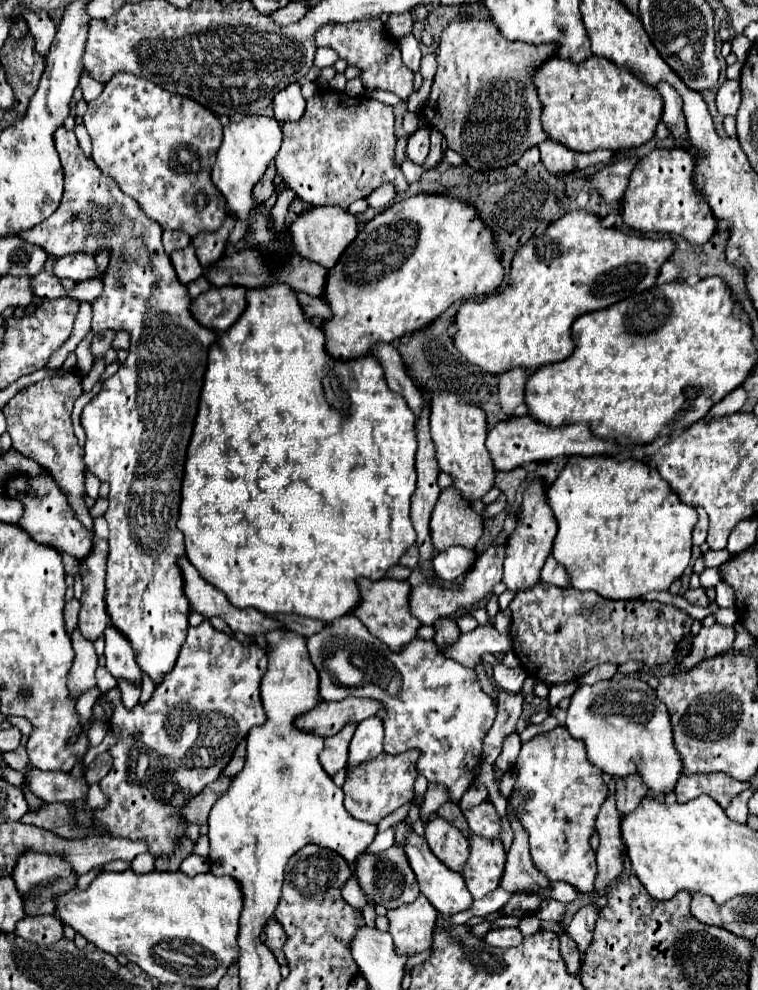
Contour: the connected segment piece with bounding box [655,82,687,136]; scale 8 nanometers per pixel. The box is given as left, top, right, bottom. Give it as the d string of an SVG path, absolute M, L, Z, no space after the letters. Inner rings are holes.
M659 82L655 88L659 90L659 94L665 100L663 122L673 130L673 136L685 134L687 126L685 126L685 116L683 116L683 100L681 100L679 92L667 82Z

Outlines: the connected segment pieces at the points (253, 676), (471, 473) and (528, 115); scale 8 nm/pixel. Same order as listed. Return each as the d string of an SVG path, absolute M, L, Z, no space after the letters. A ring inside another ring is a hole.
M203 620L199 626L189 626L187 640L185 640L185 644L183 644L183 648L181 648L181 654L179 654L179 658L177 658L175 668L165 676L165 682L161 682L161 686L155 688L151 700L149 700L145 706L135 706L133 710L127 710L127 708L121 704L121 692L119 692L119 688L109 690L105 696L107 696L107 700L109 700L109 702L113 704L113 708L115 708L113 718L111 718L111 724L113 724L113 730L117 732L119 740L117 740L117 744L109 750L111 756L113 756L113 768L111 768L111 772L99 782L103 794L109 798L109 804L107 804L105 810L97 810L95 822L101 824L101 826L105 826L105 832L111 834L111 836L121 836L121 838L129 838L129 840L145 840L147 846L149 846L149 852L151 852L153 856L163 856L163 854L173 852L173 850L177 848L177 844L179 844L177 838L185 834L185 826L187 826L187 822L185 822L183 816L179 814L181 806L183 806L189 798L193 798L195 794L199 794L207 784L215 782L215 780L219 778L221 770L229 764L229 758L233 756L233 750L235 750L237 742L241 742L241 740L247 736L249 728L261 726L261 724L267 720L265 710L263 710L263 704L261 704L261 698L259 698L259 682L261 682L265 670L267 670L267 652L265 652L259 644L243 644L243 642L239 642L235 636L217 632L217 630L209 624L209 620Z
M435 392L431 396L431 438L437 448L439 468L453 478L453 486L465 500L479 500L493 488L495 470L485 448L487 422L485 412L479 406L469 406L449 392Z
M461 20L449 24L441 34L437 54L439 68L431 86L431 94L423 104L425 120L431 128L439 130L447 138L451 150L461 154L473 170L495 170L517 164L527 148L539 146L543 140L547 140L547 134L541 126L543 106L537 96L537 86L533 84L533 72L543 62L553 58L555 50L557 46L553 42L539 46L511 42L501 36L497 24L491 20Z

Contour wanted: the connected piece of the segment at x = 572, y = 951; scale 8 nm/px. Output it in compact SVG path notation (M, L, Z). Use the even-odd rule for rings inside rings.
M567 934L561 936L561 948L559 950L561 950L561 958L563 958L565 966L567 966L567 972L575 974L579 970L579 966L581 966L581 958L579 958L577 948L573 946L573 942L571 942L571 938Z

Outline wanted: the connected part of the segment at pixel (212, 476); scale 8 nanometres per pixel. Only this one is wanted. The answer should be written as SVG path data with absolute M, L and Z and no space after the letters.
M271 282L263 288L249 288L245 312L217 340L217 344L209 348L197 420L193 426L193 436L189 440L181 482L181 516L177 526L185 536L185 556L201 574L201 578L221 590L235 606L251 606L265 614L299 614L323 622L341 618L349 614L349 610L353 610L353 606L359 602L355 578L385 578L387 568L395 566L403 552L415 542L415 530L409 518L409 498L415 490L417 480L415 450L415 414L409 410L403 396L387 386L383 368L373 354L353 360L337 360L329 356L325 350L323 330L305 318L303 308L297 300L297 292L293 288L283 282Z

